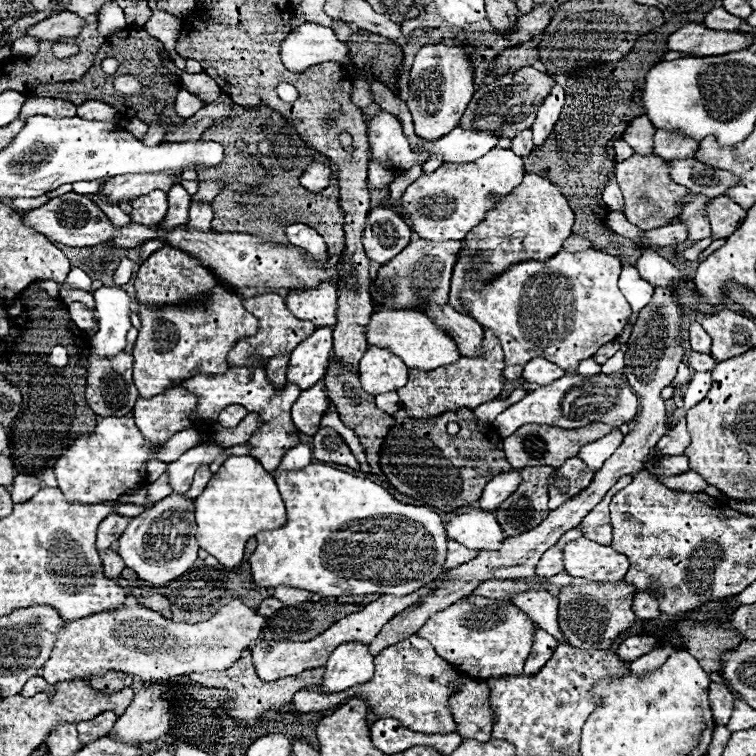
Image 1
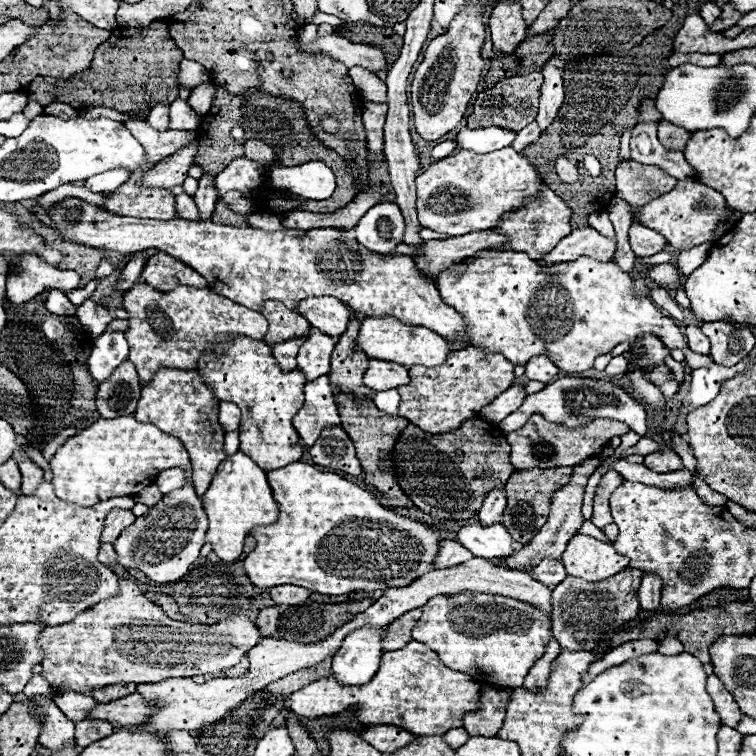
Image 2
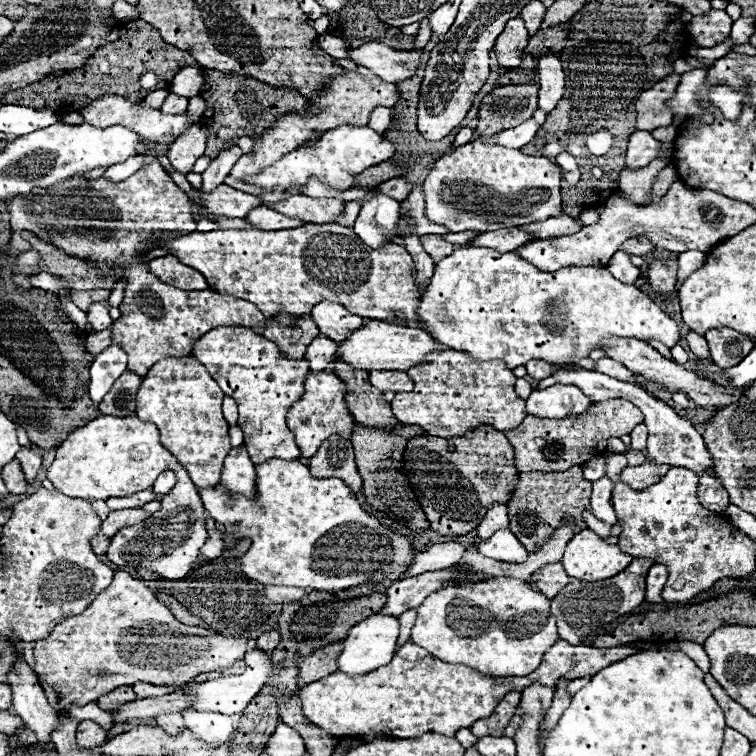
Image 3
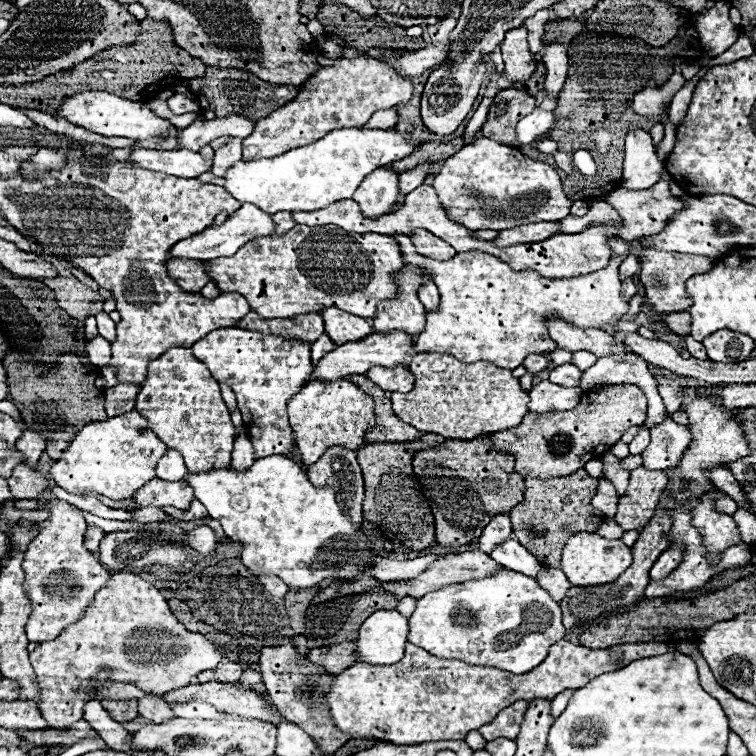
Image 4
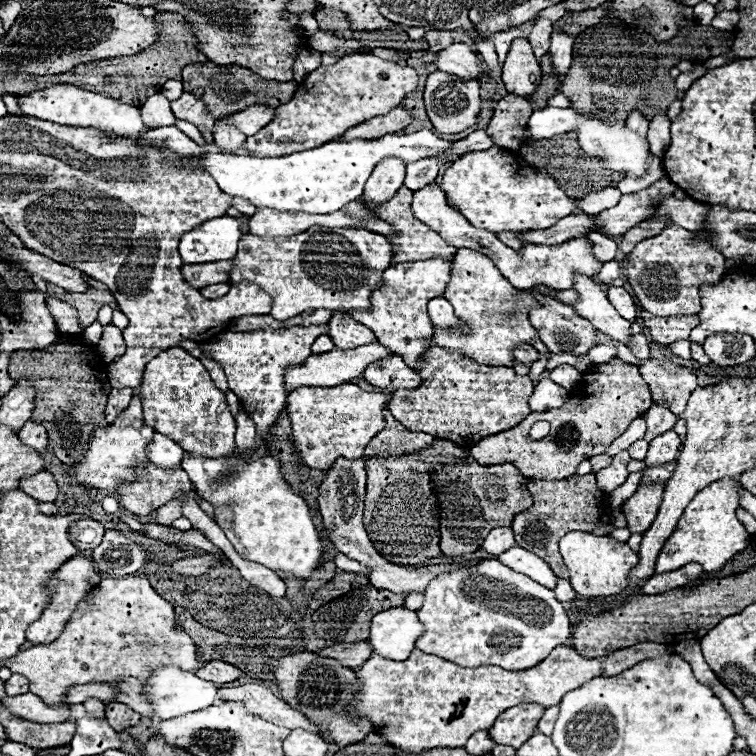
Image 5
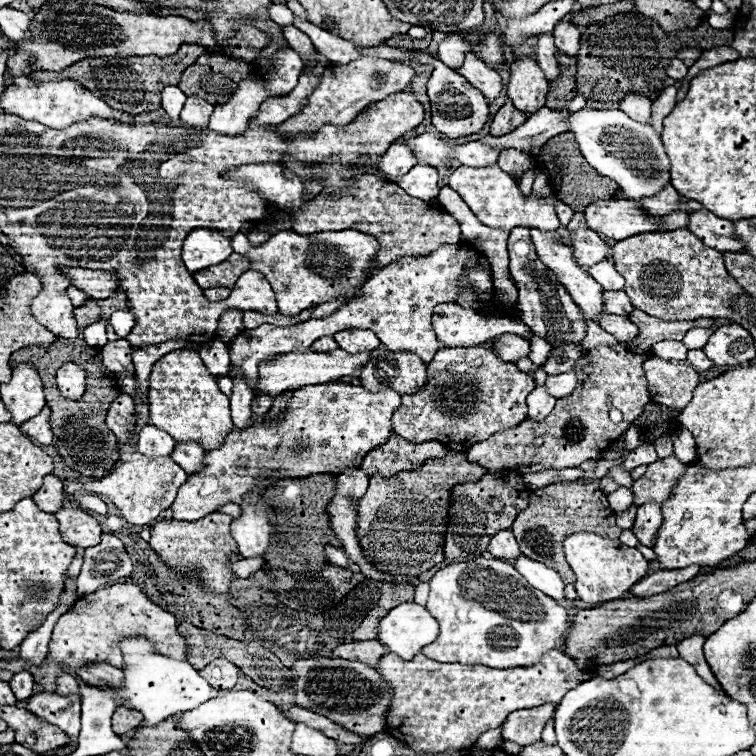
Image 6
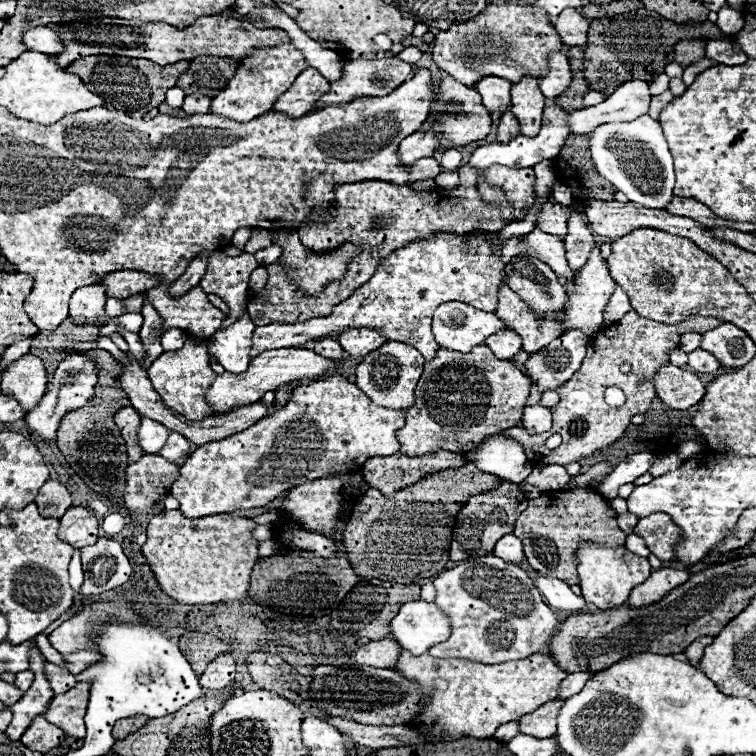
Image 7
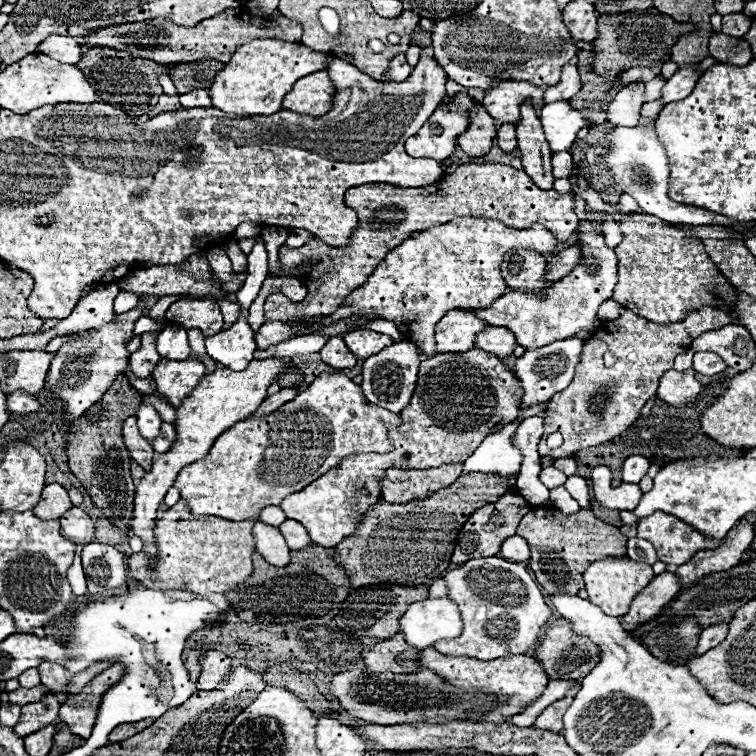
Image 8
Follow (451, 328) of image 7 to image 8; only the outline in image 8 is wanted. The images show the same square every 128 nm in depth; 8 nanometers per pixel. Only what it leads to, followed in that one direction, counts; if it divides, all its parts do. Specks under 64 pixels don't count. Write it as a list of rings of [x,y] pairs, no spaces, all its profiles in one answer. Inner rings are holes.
[[[452,308],[436,324],[436,344],[438,352],[468,352],[474,348],[474,338],[488,324],[476,316],[472,310]]]

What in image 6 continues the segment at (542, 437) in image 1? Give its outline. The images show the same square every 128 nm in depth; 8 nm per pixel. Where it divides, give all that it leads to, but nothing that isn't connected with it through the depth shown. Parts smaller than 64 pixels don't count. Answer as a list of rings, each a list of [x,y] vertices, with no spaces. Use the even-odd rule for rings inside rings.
[[[634,310],[630,318],[638,328],[640,334],[636,340],[620,342],[616,348],[600,346],[588,352],[588,364],[582,366],[576,376],[578,384],[574,392],[566,398],[560,398],[554,410],[542,420],[526,420],[516,428],[496,432],[488,440],[476,442],[468,450],[468,458],[486,470],[516,470],[520,474],[528,472],[544,472],[544,470],[564,470],[580,466],[586,460],[596,458],[604,448],[608,448],[616,438],[624,434],[624,430],[642,414],[644,406],[650,402],[646,378],[642,372],[644,360],[650,356],[650,348],[662,340],[682,340],[684,334],[692,328],[710,326],[712,320],[698,318],[698,320],[660,320],[654,316],[644,314],[642,310]],[[608,382],[610,386],[604,386]],[[610,408],[618,408],[622,412],[622,422],[610,422],[608,412]],[[544,434],[542,446],[532,446],[532,438]]]

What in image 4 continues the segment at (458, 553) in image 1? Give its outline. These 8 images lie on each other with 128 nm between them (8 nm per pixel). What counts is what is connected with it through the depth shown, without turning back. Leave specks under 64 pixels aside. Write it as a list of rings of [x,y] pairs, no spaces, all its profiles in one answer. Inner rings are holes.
[[[426,554],[426,556],[412,558],[412,560],[380,558],[380,560],[372,562],[372,568],[368,570],[368,574],[378,578],[378,580],[382,580],[382,582],[410,580],[410,578],[416,578],[420,572],[424,572],[438,558],[442,558],[442,554]]]

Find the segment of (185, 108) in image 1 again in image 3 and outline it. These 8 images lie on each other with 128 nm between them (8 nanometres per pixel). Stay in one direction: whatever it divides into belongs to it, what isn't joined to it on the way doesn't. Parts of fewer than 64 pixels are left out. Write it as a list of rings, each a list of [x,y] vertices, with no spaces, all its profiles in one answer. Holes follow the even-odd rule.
[[[104,96],[96,102],[90,102],[84,110],[80,110],[80,114],[84,116],[86,122],[92,122],[92,126],[110,126],[110,124],[120,124],[120,126],[128,126],[130,130],[134,130],[140,138],[152,138],[154,142],[174,142],[184,130],[188,130],[190,126],[194,126],[188,120],[188,114],[162,114],[160,110],[152,110],[152,108],[144,108],[140,104],[132,104],[126,98],[120,96]]]

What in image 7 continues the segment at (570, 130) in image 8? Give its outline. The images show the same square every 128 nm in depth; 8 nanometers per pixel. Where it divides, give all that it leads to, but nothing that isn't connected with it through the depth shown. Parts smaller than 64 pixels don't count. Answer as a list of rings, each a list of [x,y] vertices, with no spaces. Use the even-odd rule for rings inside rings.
[[[548,104],[544,108],[544,116],[546,116],[546,122],[542,124],[540,132],[536,136],[516,136],[514,140],[510,142],[492,142],[492,144],[484,144],[484,146],[478,146],[474,148],[472,156],[470,156],[470,166],[476,166],[478,170],[488,170],[492,164],[502,164],[502,166],[534,166],[542,160],[552,160],[558,156],[560,152],[560,146],[564,144],[564,140],[568,138],[570,130],[566,126],[566,112],[560,110],[556,104]]]

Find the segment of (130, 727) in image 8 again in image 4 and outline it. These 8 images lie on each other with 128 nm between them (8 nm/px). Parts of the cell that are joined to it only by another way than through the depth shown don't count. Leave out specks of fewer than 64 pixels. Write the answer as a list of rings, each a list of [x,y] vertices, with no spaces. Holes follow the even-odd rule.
[[[100,700],[102,706],[110,712],[110,716],[118,722],[134,720],[138,716],[138,704],[136,700]]]

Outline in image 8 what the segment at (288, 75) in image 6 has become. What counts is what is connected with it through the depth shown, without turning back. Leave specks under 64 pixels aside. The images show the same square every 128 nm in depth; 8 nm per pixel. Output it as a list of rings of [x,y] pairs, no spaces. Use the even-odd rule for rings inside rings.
[[[252,40],[236,50],[232,60],[226,64],[220,74],[216,74],[216,82],[210,88],[212,106],[236,116],[258,116],[258,114],[274,114],[280,110],[280,102],[284,94],[292,90],[294,82],[326,68],[326,54],[314,52],[300,42],[284,42],[284,40]]]

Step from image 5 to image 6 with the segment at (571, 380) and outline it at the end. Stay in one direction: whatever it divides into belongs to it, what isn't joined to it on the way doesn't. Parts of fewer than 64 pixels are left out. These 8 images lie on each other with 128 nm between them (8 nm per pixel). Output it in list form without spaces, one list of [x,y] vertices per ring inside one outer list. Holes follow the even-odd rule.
[[[558,346],[556,350],[550,352],[548,360],[544,362],[544,370],[546,370],[548,376],[564,374],[574,366],[578,356],[580,356],[580,348],[578,346]]]

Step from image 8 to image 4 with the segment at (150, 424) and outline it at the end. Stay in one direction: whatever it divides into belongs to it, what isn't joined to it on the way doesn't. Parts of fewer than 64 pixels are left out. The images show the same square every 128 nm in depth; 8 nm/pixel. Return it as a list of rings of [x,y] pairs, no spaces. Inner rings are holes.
[[[168,448],[164,458],[160,458],[160,462],[156,466],[156,474],[160,480],[166,480],[166,482],[182,480],[188,474],[188,470],[184,466],[184,460],[180,458],[180,452]]]

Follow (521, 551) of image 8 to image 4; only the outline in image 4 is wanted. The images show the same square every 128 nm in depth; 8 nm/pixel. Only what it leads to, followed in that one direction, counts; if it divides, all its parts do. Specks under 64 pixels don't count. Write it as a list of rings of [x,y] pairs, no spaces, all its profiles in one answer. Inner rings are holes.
[[[496,514],[488,522],[488,526],[482,530],[482,536],[478,540],[480,550],[490,554],[490,550],[496,548],[496,542],[502,542],[504,538],[510,538],[512,526],[510,526],[510,516],[508,514]]]

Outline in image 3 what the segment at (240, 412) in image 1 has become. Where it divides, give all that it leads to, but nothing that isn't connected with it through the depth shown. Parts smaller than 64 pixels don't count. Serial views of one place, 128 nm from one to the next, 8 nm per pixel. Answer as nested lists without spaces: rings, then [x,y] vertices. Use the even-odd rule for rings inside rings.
[[[224,396],[224,418],[230,422],[230,426],[236,426],[238,422],[238,408],[236,408],[236,402],[228,396]]]

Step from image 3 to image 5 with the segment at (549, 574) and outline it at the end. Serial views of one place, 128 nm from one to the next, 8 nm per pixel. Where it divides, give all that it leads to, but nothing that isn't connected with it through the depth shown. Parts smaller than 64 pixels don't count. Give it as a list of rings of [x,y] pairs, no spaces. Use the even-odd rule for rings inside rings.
[[[558,578],[554,592],[556,592],[556,598],[558,598],[560,602],[570,602],[570,600],[576,596],[576,592],[574,592],[572,586],[570,586],[570,582],[564,580],[564,578]]]

